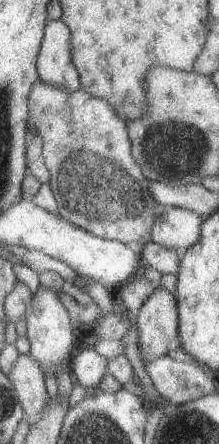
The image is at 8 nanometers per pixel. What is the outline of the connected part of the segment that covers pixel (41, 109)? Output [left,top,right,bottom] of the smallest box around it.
[29,80,160,246]

